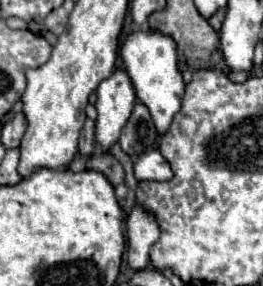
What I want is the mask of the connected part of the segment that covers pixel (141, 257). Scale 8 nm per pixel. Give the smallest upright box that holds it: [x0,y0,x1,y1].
[126,206,160,270]

